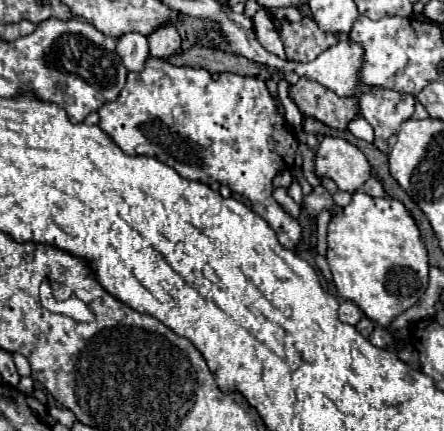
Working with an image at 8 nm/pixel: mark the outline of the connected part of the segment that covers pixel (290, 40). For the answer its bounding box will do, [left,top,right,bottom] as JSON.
[280,17,338,63]

